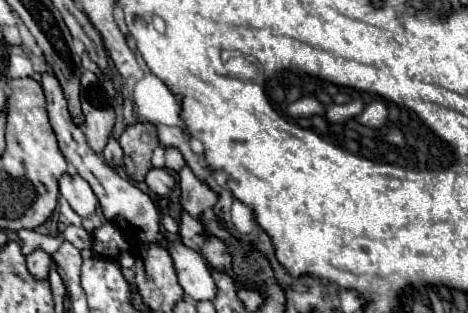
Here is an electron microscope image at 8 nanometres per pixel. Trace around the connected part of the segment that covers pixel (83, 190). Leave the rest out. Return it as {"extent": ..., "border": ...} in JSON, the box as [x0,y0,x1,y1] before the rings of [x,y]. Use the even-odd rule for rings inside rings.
{"extent":[60,175,98,217],"border":[[[64,175],[60,179],[60,195],[70,203],[70,207],[80,217],[90,217],[98,207],[92,187],[80,175],[74,175],[74,177]]]}

